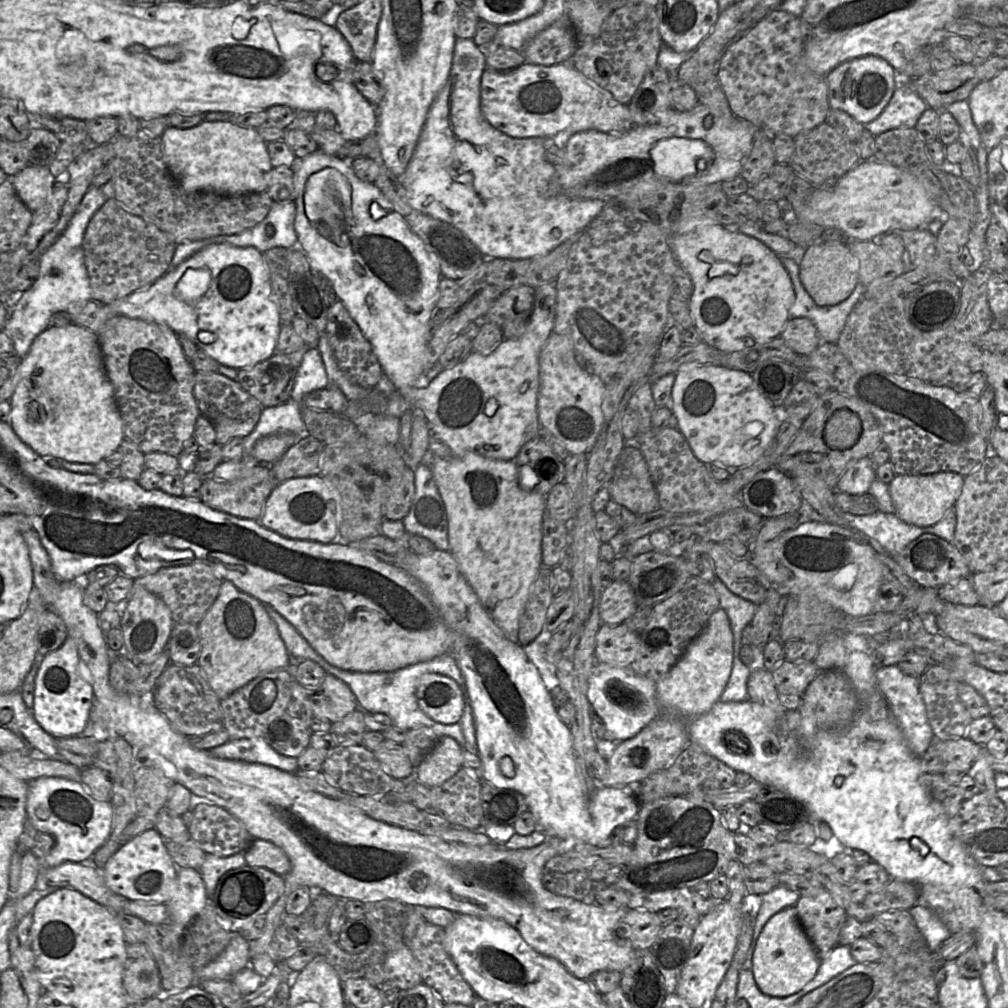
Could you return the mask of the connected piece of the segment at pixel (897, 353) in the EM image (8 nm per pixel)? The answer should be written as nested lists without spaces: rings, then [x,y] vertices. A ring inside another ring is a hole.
[[[982,265],[967,279],[961,281],[960,305],[956,316],[948,325],[932,331],[923,331],[911,322],[908,315],[908,295],[892,299],[873,299],[863,296],[851,311],[836,344],[851,364],[858,369],[882,371],[931,384],[947,384],[950,371],[957,363],[967,365],[972,374],[981,372],[984,351],[978,346],[978,339],[994,326],[987,296],[988,281],[993,274],[989,267]]]

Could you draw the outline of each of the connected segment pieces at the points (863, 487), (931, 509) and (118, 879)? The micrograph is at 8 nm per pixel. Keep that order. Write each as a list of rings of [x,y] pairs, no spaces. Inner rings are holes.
[[[872,457],[853,461],[844,470],[835,491],[850,495],[869,493],[870,486],[876,476],[876,465]]]
[[[939,472],[927,476],[895,475],[889,484],[896,515],[904,522],[928,527],[939,522],[954,508],[964,484],[964,476],[954,472]]]
[[[155,828],[130,839],[111,856],[102,869],[106,885],[129,900],[166,904],[177,890],[178,868],[172,860],[164,838]]]

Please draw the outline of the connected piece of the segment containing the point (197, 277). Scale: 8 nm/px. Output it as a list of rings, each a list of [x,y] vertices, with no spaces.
[[[225,243],[206,246],[149,287],[108,305],[119,315],[153,321],[171,328],[176,334],[184,334],[199,349],[229,368],[250,368],[276,353],[281,328],[279,312],[273,300],[263,253],[254,247],[236,247]]]

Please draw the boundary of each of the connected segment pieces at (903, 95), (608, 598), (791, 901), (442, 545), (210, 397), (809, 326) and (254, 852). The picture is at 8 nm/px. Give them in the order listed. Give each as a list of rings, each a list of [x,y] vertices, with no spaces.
[[[896,72],[896,88],[889,103],[876,119],[865,125],[874,136],[895,128],[915,127],[928,108],[922,97],[908,86],[908,80],[906,75]]]
[[[613,581],[601,592],[599,617],[601,623],[618,625],[628,619],[637,609],[635,595],[629,583]]]
[[[777,886],[760,897],[749,897],[749,906],[752,908],[754,918],[753,937],[758,940],[762,929],[768,920],[778,912],[795,906],[800,898],[797,891],[784,886]]]
[[[420,463],[414,471],[415,493],[408,514],[402,519],[406,533],[423,536],[430,540],[437,550],[449,551],[448,521],[444,503],[438,492],[432,471],[426,465]]]
[[[196,372],[193,388],[197,406],[216,431],[216,444],[224,445],[235,437],[247,437],[259,421],[262,405],[236,380],[227,378],[218,372]]]
[[[790,317],[780,336],[798,355],[809,355],[822,343],[816,325],[806,317]]]
[[[254,839],[245,851],[246,864],[251,867],[263,867],[285,876],[291,870],[291,862],[285,851],[276,844]]]

